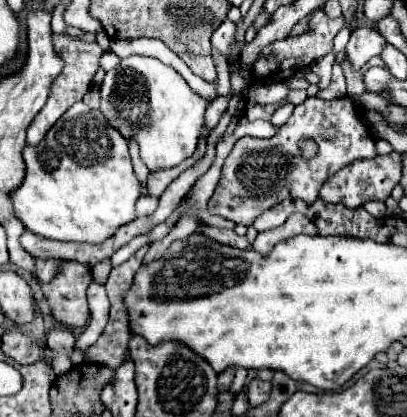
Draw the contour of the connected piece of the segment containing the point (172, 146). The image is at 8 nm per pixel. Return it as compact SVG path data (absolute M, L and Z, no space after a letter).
M130 55L108 71L100 85L100 111L108 123L140 147L140 159L154 173L192 157L204 123L206 103L192 93L182 75L156 57Z

